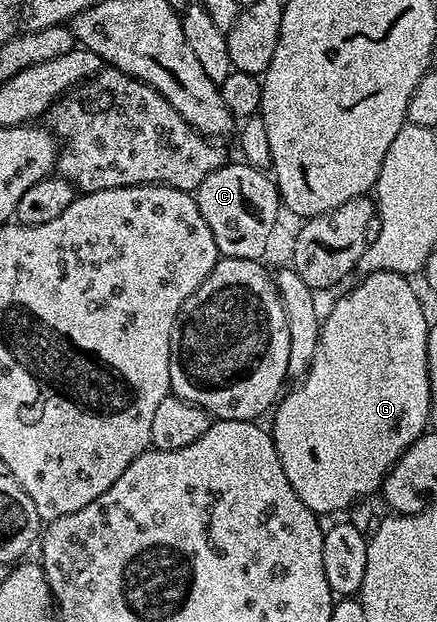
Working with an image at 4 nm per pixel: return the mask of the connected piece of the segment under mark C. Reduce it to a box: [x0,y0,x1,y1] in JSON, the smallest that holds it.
[197,161,283,260]

